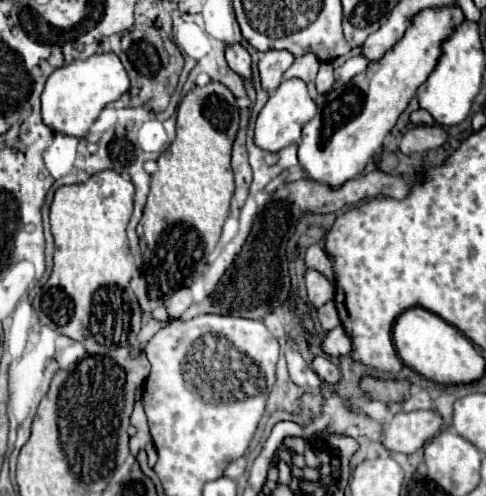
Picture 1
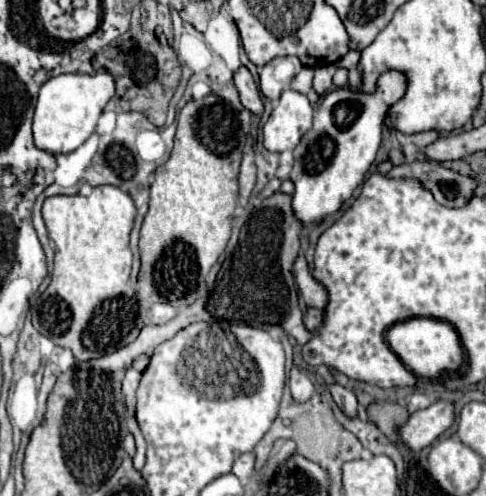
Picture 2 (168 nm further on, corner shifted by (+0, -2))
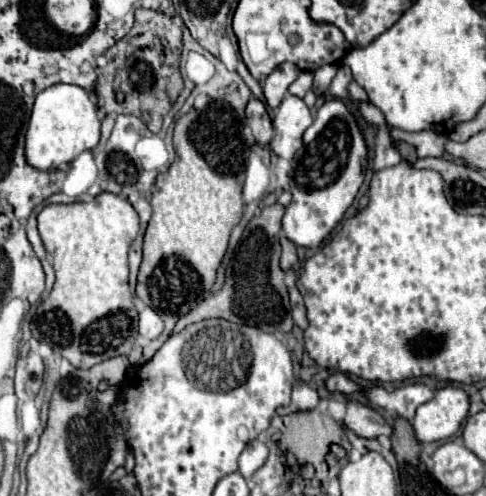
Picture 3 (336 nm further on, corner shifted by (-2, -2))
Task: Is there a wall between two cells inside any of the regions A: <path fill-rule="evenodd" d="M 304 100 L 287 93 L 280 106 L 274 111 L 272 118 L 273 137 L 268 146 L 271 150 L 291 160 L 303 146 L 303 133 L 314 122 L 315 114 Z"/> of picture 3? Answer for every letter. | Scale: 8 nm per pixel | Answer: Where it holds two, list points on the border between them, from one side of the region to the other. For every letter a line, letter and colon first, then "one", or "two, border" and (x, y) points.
A: one

